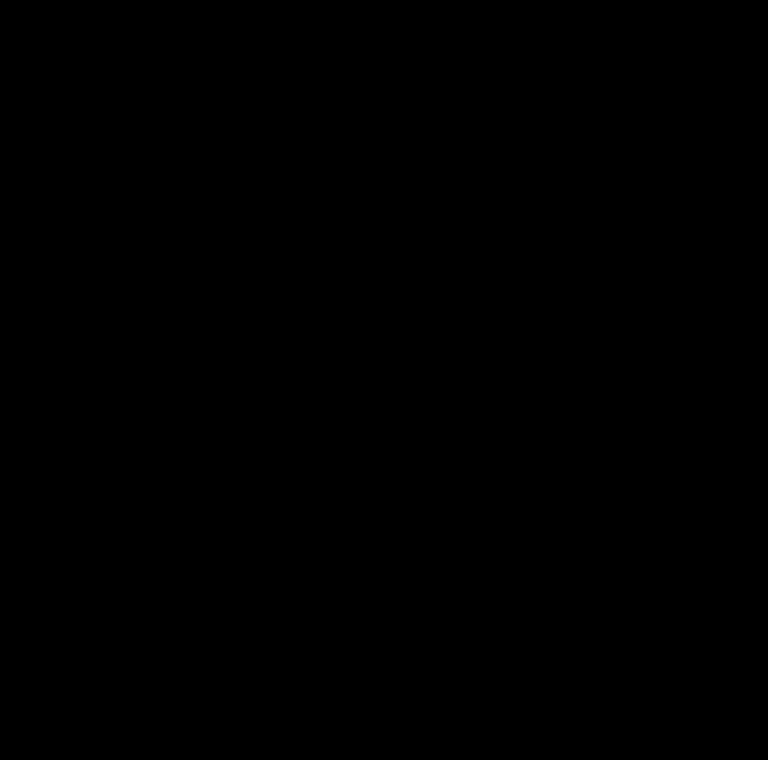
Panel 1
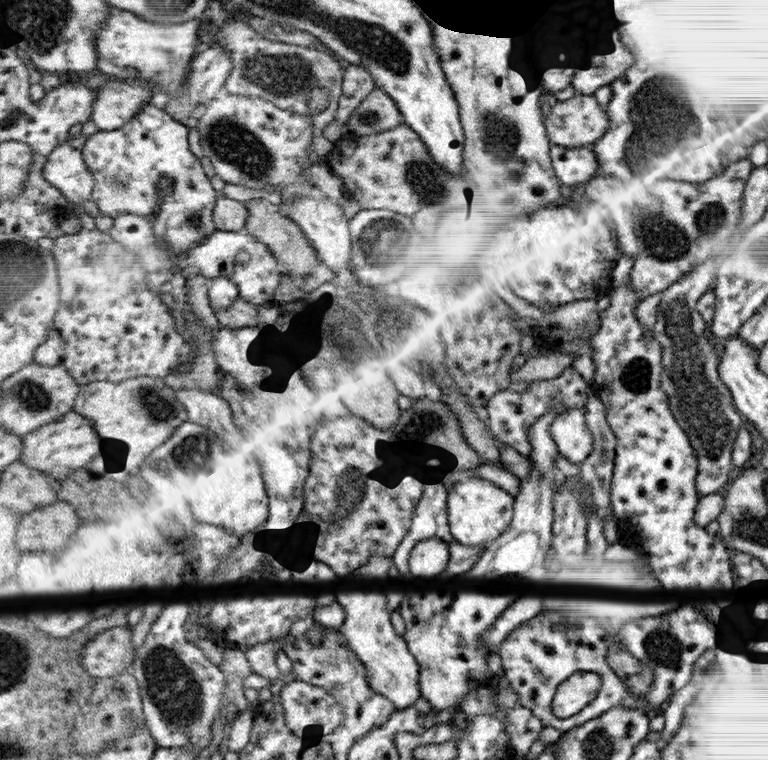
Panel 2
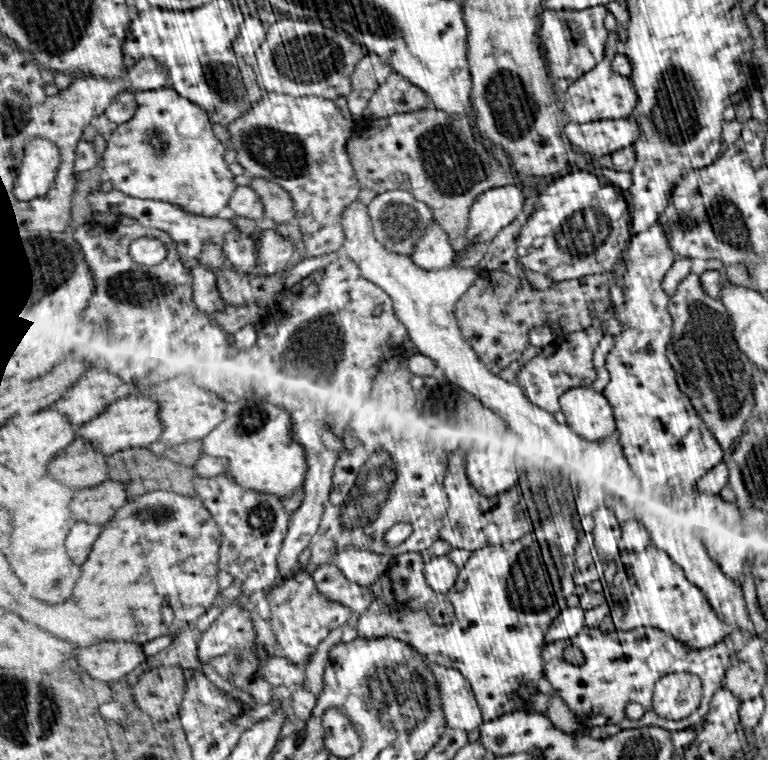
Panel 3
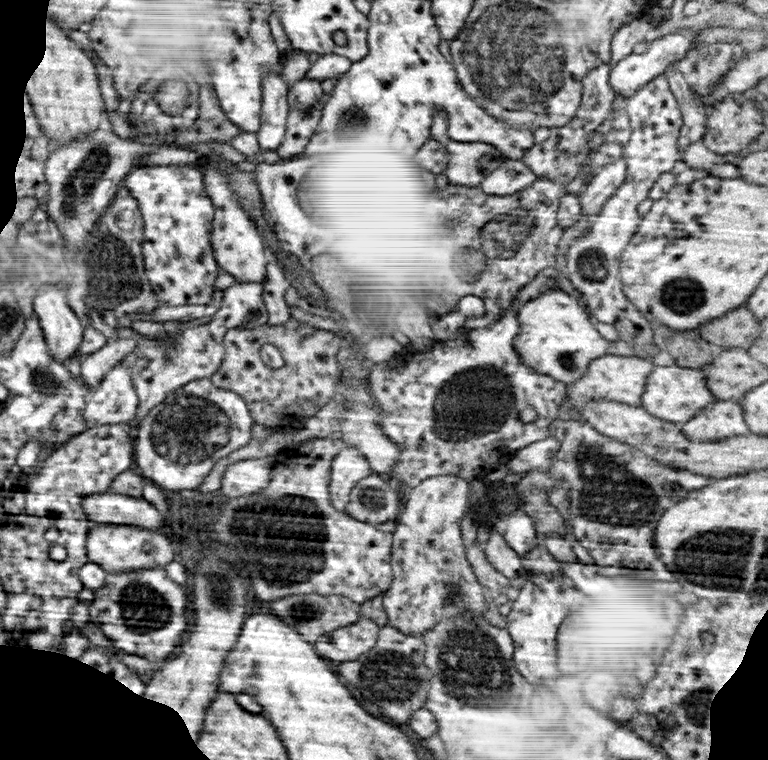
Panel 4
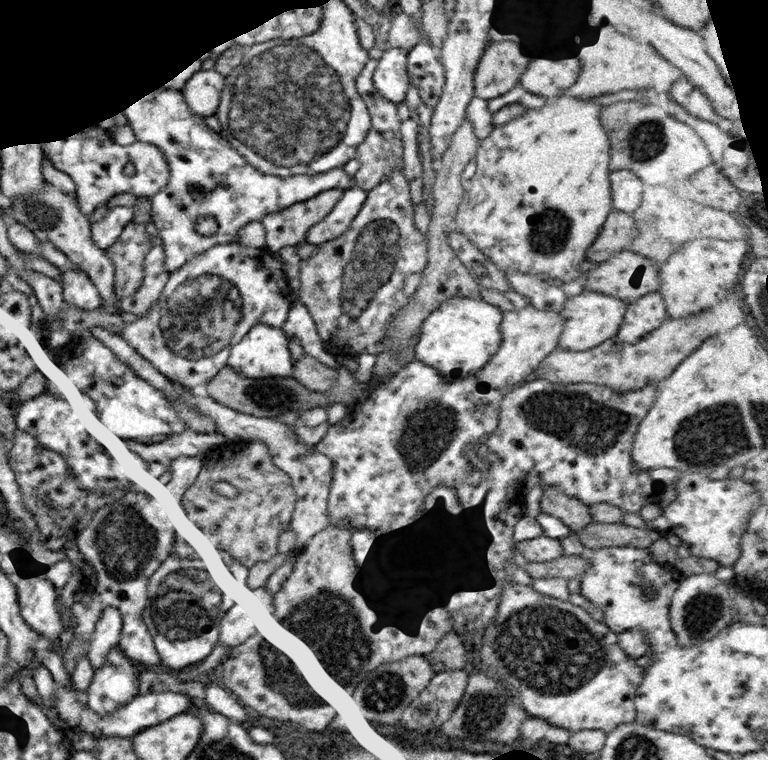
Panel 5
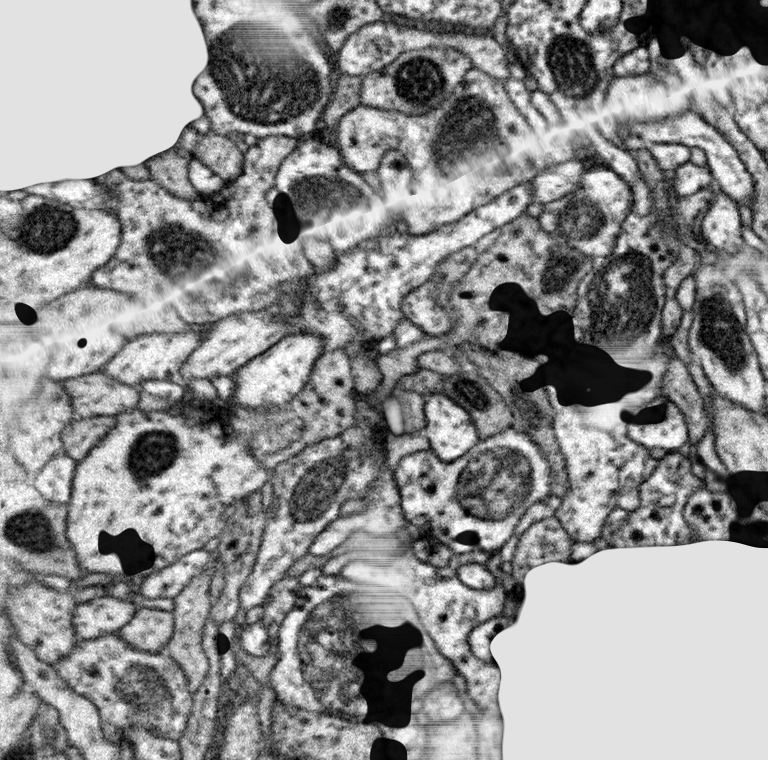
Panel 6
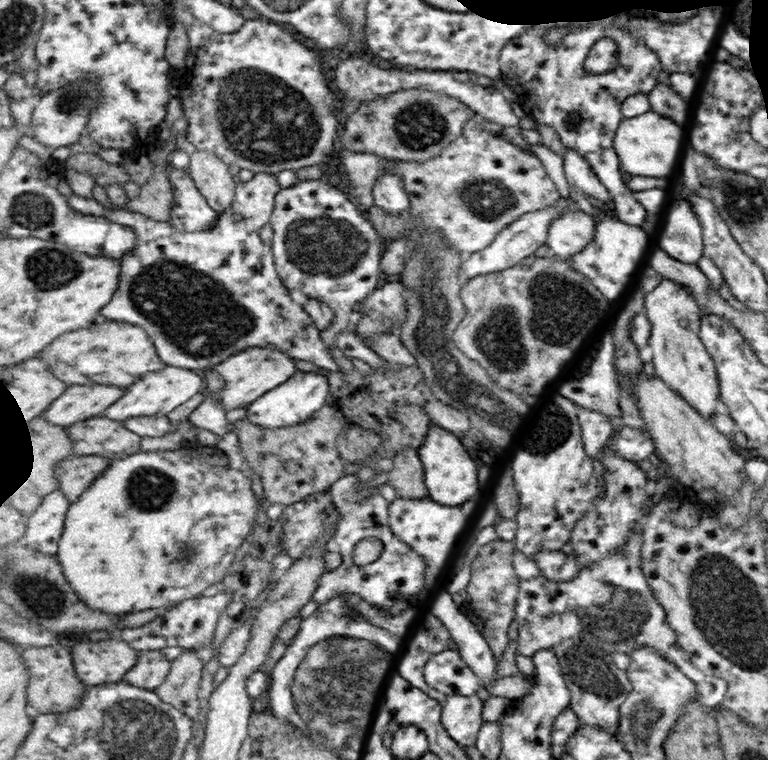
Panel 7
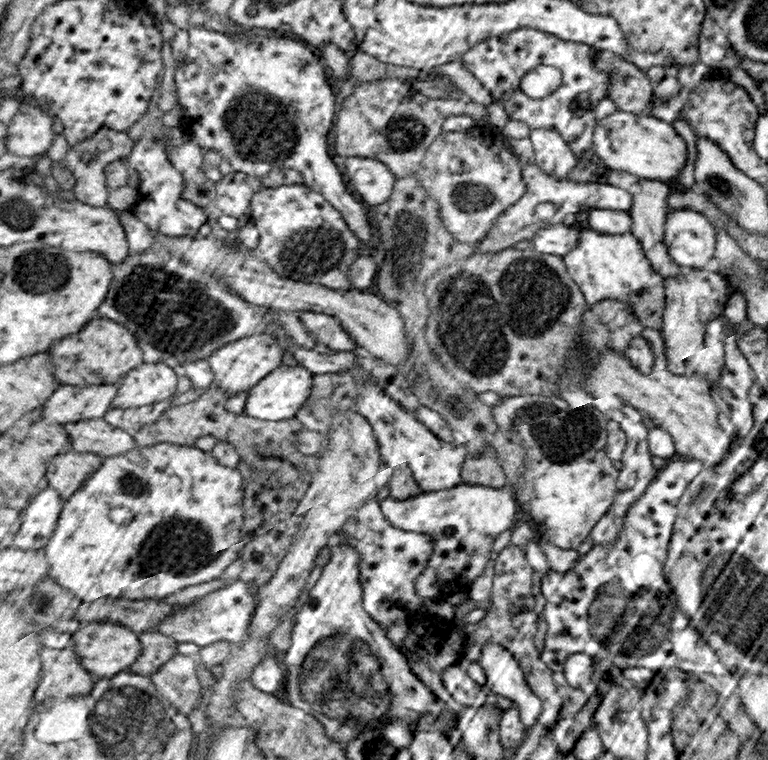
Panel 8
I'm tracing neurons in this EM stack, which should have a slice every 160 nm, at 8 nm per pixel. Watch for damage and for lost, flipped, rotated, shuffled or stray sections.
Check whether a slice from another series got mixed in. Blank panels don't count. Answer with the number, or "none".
none

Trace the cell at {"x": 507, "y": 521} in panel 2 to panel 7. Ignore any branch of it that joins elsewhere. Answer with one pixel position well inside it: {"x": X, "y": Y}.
{"x": 451, "y": 476}

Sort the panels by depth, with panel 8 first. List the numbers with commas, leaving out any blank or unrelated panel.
8, 7, 6, 5, 4, 3, 2

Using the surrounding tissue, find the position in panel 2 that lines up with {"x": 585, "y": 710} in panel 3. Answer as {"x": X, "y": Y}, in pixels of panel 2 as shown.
{"x": 542, "y": 704}

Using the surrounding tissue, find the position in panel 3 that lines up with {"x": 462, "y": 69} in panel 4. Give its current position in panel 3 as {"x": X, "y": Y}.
{"x": 441, "y": 663}

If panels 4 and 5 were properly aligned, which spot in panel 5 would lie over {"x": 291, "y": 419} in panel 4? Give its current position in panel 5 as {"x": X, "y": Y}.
{"x": 276, "y": 536}

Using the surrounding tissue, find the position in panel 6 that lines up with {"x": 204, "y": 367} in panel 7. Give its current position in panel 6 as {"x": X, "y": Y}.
{"x": 215, "y": 322}

